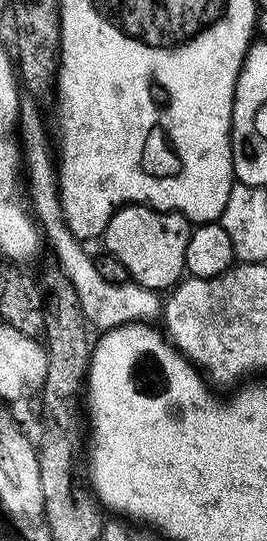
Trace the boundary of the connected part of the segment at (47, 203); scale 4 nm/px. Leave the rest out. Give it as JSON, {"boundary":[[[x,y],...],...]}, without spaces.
{"boundary":[[[32,98],[21,100],[20,115],[17,121],[18,139],[22,152],[22,163],[26,176],[26,191],[31,212],[42,230],[45,240],[48,241],[57,259],[57,266],[70,279],[71,285],[78,295],[80,309],[84,313],[85,320],[100,331],[115,329],[120,325],[128,325],[130,322],[151,322],[162,311],[161,296],[152,289],[144,288],[133,281],[125,283],[110,283],[100,277],[97,272],[93,256],[88,255],[85,244],[73,235],[66,226],[64,208],[59,197],[58,169],[52,154],[48,151],[46,131],[40,115],[41,109]]]}

